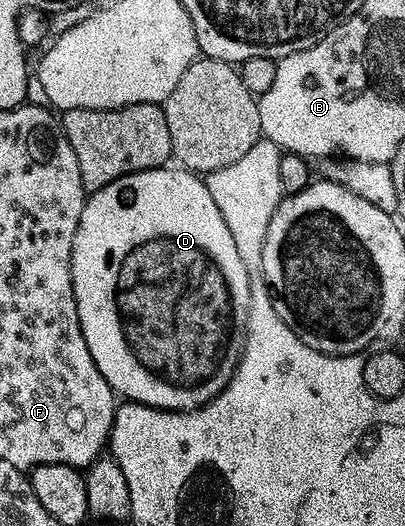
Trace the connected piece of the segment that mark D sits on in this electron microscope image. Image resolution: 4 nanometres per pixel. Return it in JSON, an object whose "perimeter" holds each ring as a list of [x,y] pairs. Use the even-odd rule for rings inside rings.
{"perimeter":[[[172,167],[131,172],[110,182],[110,185],[104,186],[102,190],[91,193],[85,199],[82,218],[78,230],[75,231],[71,248],[71,278],[83,337],[86,338],[95,365],[113,391],[133,403],[190,413],[216,397],[229,384],[230,378],[236,372],[237,363],[244,349],[244,339],[247,336],[249,286],[252,276],[239,257],[238,246],[227,229],[221,210],[210,195],[207,183],[197,173],[184,167]]]}

